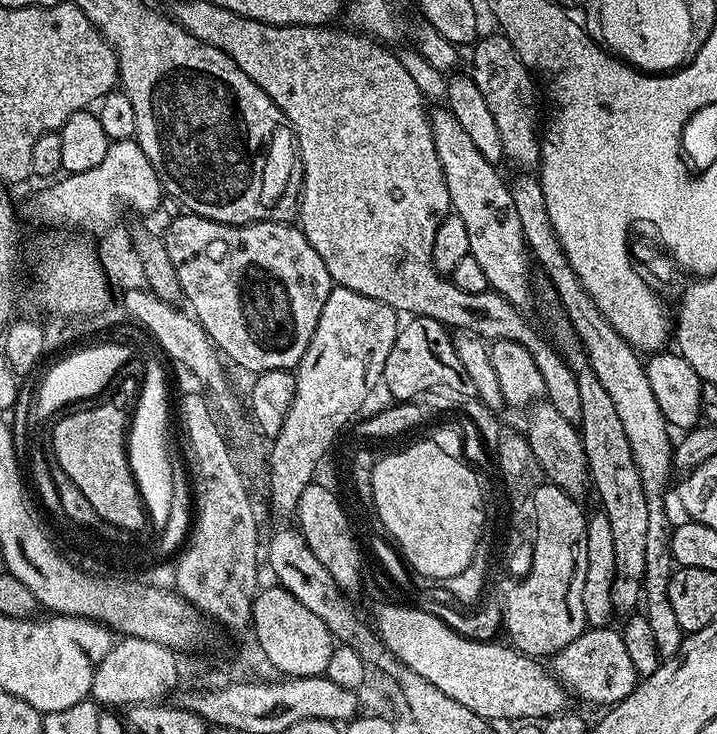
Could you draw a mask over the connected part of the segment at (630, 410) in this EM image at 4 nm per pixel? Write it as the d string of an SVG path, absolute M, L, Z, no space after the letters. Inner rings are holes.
M520 174L516 181L511 181L514 206L518 206L518 222L522 222L524 242L530 249L530 256L538 265L539 271L552 281L554 290L560 299L560 305L570 318L570 326L584 343L584 351L588 353L588 361L598 374L598 382L602 382L602 390L610 394L614 406L618 410L618 419L626 429L626 438L632 449L634 464L642 480L644 496L646 496L648 525L645 551L645 574L643 581L644 615L650 622L654 633L655 645L658 646L661 659L672 659L681 648L684 633L674 615L674 608L669 600L669 578L672 577L675 560L673 558L672 538L675 528L666 508L664 494L672 475L673 441L669 440L670 425L664 419L662 410L658 410L658 402L654 398L654 390L650 390L650 378L646 378L645 361L637 352L606 322L606 314L598 310L598 302L582 286L578 274L574 274L574 266L570 266L570 258L566 258L566 250L562 250L562 242L558 242L558 234L554 234L554 222L550 222L550 214L546 214L546 196L542 194L539 179L532 174Z

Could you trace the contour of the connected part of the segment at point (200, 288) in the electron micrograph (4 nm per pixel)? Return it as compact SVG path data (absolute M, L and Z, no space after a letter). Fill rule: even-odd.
M195 214L183 215L173 215L171 217L168 232L164 235L164 242L167 254L169 254L171 262L176 266L183 299L186 301L191 315L196 317L199 324L206 330L209 338L216 343L217 349L229 361L232 359L238 367L245 368L246 371L252 372L251 374L269 372L270 370L282 370L283 368L295 369L302 358L302 354L306 354L306 350L314 338L314 330L318 326L318 318L322 318L322 306L326 306L328 296L332 293L334 287L332 275L326 270L326 262L322 262L322 258L318 258L318 250L314 250L314 246L310 246L310 242L304 237L299 227L293 226L291 223L223 224L222 222L214 222L205 216Z

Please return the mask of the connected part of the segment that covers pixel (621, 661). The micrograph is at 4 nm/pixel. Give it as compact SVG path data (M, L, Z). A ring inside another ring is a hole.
M589 627L581 636L574 638L570 646L558 650L550 657L550 671L573 693L577 692L588 704L611 706L622 702L636 689L638 677L634 661L626 650L626 642L615 627Z

